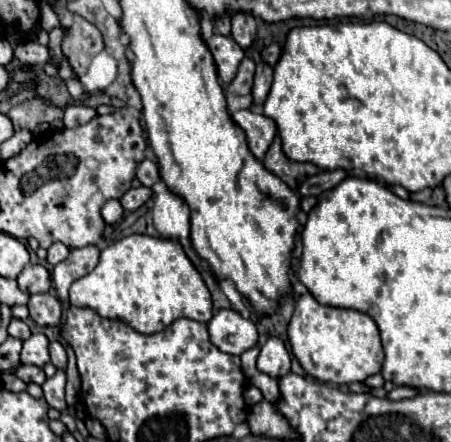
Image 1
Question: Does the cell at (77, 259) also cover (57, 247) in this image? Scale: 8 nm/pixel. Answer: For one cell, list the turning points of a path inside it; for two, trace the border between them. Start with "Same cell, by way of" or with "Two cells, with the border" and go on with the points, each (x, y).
Two cells, with the border (50, 268), (53, 268), (56, 264), (59, 264), (60, 262), (62, 262), (62, 260), (65, 260), (68, 257), (68, 254), (70, 254), (71, 249)

